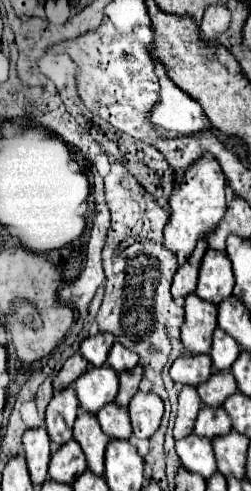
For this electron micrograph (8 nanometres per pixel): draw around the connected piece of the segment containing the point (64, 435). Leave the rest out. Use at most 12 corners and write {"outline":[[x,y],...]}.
{"outline":[[68,387],[46,409],[46,431],[54,445],[72,439],[78,399]]}

